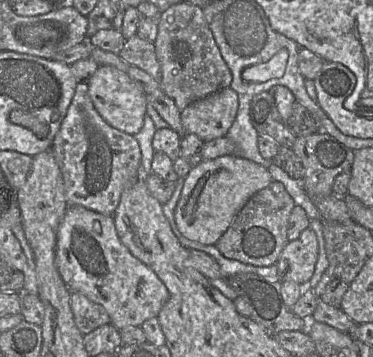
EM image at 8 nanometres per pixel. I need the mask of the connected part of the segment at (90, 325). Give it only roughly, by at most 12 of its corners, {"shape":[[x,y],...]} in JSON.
{"shape":[[71,292],[70,307],[82,335],[111,322],[103,306]]}

